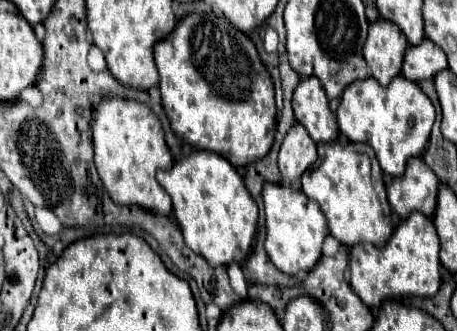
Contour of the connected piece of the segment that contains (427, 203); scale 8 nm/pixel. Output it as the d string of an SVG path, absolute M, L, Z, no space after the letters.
M411 157L407 161L407 169L401 177L395 177L387 187L387 199L401 217L407 217L413 211L421 211L431 217L437 203L437 187L439 179L421 157Z

